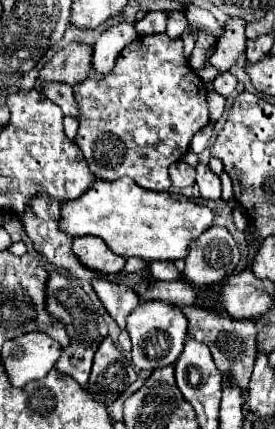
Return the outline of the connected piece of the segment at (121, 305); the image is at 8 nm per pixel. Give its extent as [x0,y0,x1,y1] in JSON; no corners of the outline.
[91,281,139,329]

